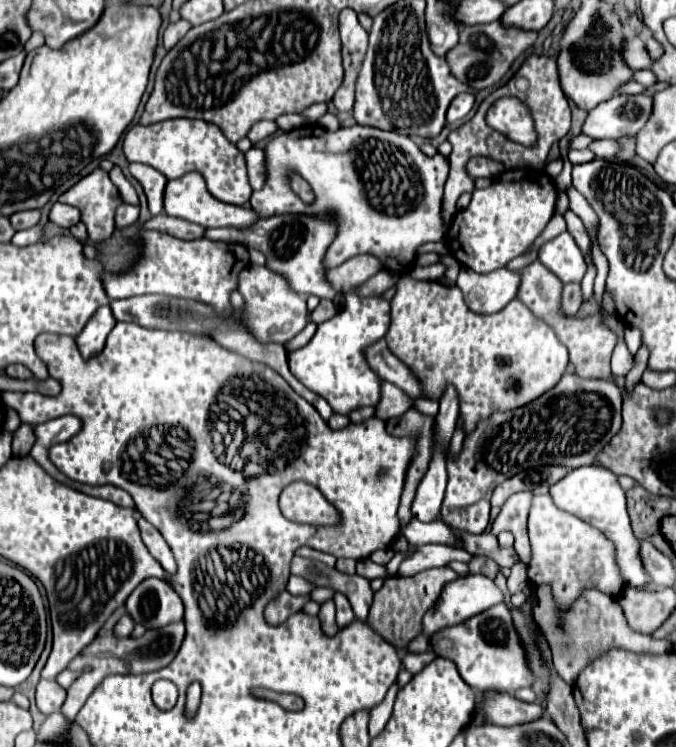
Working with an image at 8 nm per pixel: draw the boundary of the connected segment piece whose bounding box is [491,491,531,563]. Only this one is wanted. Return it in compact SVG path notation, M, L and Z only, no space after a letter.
M515 493L505 501L497 519L491 525L491 533L499 535L501 531L511 531L515 537L515 551L525 563L529 557L529 539L527 539L527 513L529 513L531 493Z

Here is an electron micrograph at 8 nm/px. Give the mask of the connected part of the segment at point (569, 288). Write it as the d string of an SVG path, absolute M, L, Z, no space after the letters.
M565 285L563 291L561 291L561 313L565 313L565 317L571 317L579 311L581 307L581 285Z

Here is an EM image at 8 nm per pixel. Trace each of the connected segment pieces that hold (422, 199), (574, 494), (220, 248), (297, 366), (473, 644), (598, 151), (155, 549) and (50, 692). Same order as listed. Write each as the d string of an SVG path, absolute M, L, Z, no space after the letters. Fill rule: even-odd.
M305 125L301 129L275 135L265 147L267 153L267 183L259 193L251 195L251 207L259 217L273 215L335 215L337 217L337 237L327 247L325 269L339 267L347 259L369 253L375 255L383 269L393 275L407 275L417 259L417 247L429 241L444 239L447 229L441 221L441 193L449 175L449 159L441 153L427 157L407 135L397 135L393 131L381 131L375 127L340 127L330 132L317 125ZM299 171L299 175L313 187L315 203L305 205L295 193L291 193L289 173Z
M597 465L573 469L559 483L549 487L549 495L551 495L557 509L567 511L571 515L577 515L585 523L601 529L601 533L605 533L615 543L617 563L621 567L621 573L623 573L627 585L641 587L641 585L649 583L649 579L645 575L645 569L639 561L639 539L633 535L631 525L629 525L629 515L627 515L627 505L625 505L625 491L619 487L617 477L609 469L597 467Z
M145 231L141 233L141 239L145 251L135 269L123 275L103 273L103 285L109 299L133 297L143 293L163 293L211 303L219 315L229 315L229 293L237 289L238 275L249 265L245 245L236 242L183 241L157 231Z
M355 289L345 293L343 311L317 325L313 339L289 355L291 373L307 389L329 401L335 413L349 413L355 407L375 405L379 401L381 379L369 369L363 351L369 343L385 337L389 329L389 303L383 297L359 297Z
M505 603L481 611L477 617L471 617L465 623L441 629L433 633L429 641L431 649L439 657L453 661L463 681L477 691L503 691L513 695L517 689L529 687L533 683L533 675L527 669L525 653L521 649L519 637L511 623L509 607Z
M603 139L603 141L591 141L589 151L595 153L597 159L613 159L615 153L619 151L619 145L615 141L609 141L609 139Z
M143 517L137 521L139 523L139 531L141 531L141 537L143 537L143 543L147 545L149 553L161 563L161 567L167 571L167 573L175 573L175 557L169 549L169 545L165 543L163 535L149 523L145 521Z
M41 679L37 685L37 707L43 715L51 715L55 711L61 709L63 701L65 701L65 689L59 687L57 681L47 681Z

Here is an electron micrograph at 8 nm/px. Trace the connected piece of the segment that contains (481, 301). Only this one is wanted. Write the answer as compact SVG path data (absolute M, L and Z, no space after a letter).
M461 267L457 287L463 291L463 299L473 313L491 315L501 311L511 299L515 299L519 281L519 273L509 269L475 273L469 267Z

